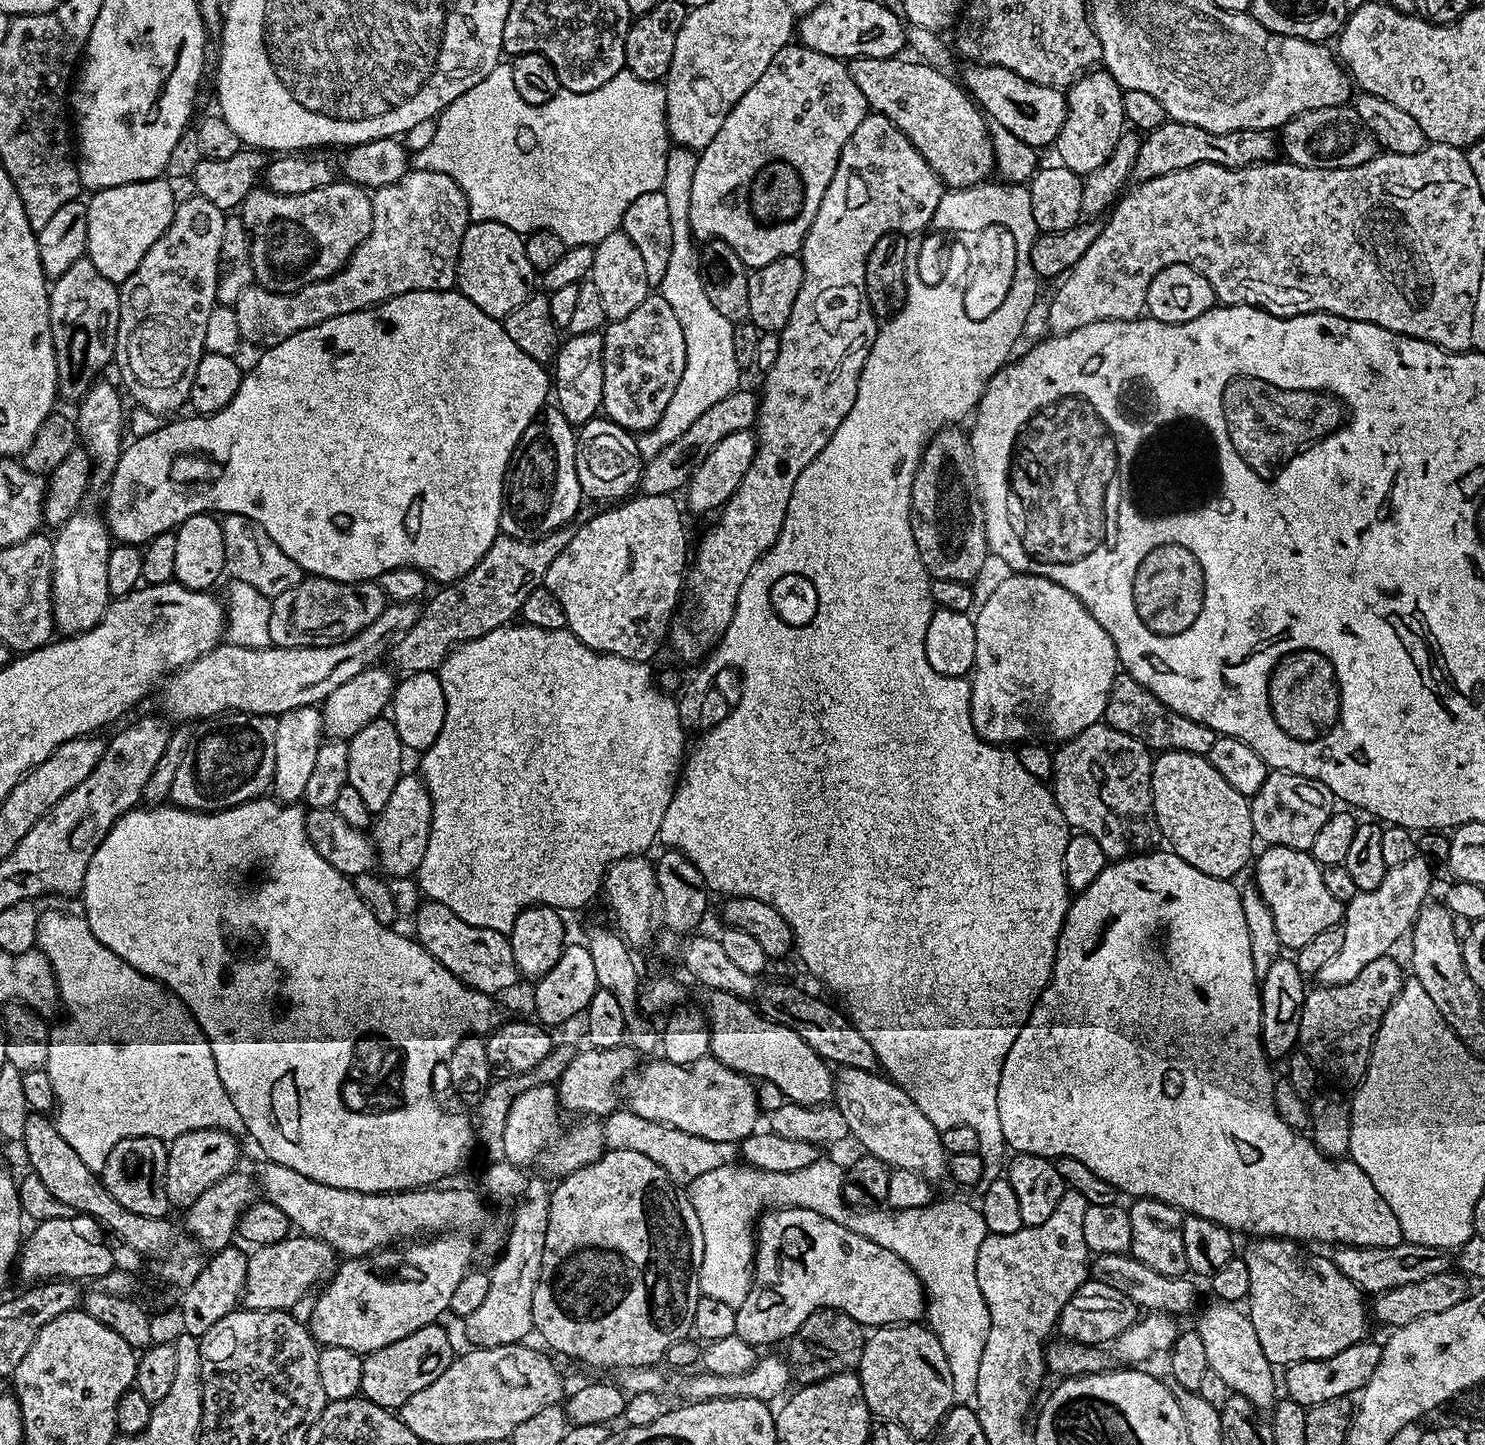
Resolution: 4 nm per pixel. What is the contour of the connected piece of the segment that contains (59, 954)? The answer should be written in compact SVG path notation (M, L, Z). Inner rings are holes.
M56 908L50 909L49 912L41 911L38 918L36 948L50 962L50 966L54 970L56 985L60 991L60 1004L68 1011L68 1016L72 1019L65 1028L60 1028L57 1032L55 1029L54 1035L48 1041L46 1071L52 1087L54 1123L58 1134L62 1134L62 1138L66 1138L66 1142L70 1142L72 1149L78 1153L78 1158L82 1158L82 1162L86 1162L86 1166L90 1166L90 1170L99 1174L106 1166L106 1158L110 1154L110 1150L114 1150L114 1146L118 1146L118 1142L126 1138L149 1136L170 1142L190 1130L210 1130L211 1128L228 1132L237 1138L245 1135L242 1114L238 1114L238 1110L234 1110L234 1102L230 1102L230 1094L226 1094L226 1090L222 1086L222 1078L218 1078L218 1066L214 1062L210 1042L205 1038L204 1032L198 1026L198 1022L193 1018L191 1012L188 1011L188 1007L173 992L169 992L161 981L153 980L151 976L134 970L134 966L130 966L122 958L118 958L118 954L114 954L114 950L102 946L102 942L98 942L98 938L94 938L87 919L80 914L75 916L72 912L59 912Z

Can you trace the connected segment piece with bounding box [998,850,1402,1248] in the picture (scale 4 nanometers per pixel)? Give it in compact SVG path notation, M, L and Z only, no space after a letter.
M1153 850L1144 853L1143 856L1129 856L1127 860L1117 860L1109 863L1107 868L1090 882L1086 890L1075 893L1074 899L1068 905L1068 913L1064 919L1064 925L1058 938L1056 947L1056 961L1052 967L1052 981L1046 986L1046 990L1038 998L1038 1002L1032 1008L1032 1016L1022 1026L1018 1038L1014 1038L1014 1046L1010 1046L1010 1054L1006 1054L1006 1062L1002 1066L1002 1078L998 1086L998 1119L1002 1121L1002 1134L1004 1143L1013 1153L1034 1154L1055 1158L1057 1156L1069 1156L1078 1158L1078 1162L1086 1162L1098 1178L1106 1178L1110 1186L1116 1188L1117 1193L1128 1195L1128 1198L1147 1198L1161 1200L1170 1206L1179 1208L1181 1212L1198 1218L1210 1218L1222 1226L1226 1226L1232 1233L1245 1232L1246 1237L1284 1237L1287 1240L1305 1242L1304 1240L1317 1240L1320 1244L1332 1244L1331 1246L1343 1246L1349 1244L1355 1248L1385 1248L1386 1246L1398 1246L1402 1243L1398 1218L1394 1218L1394 1210L1386 1206L1386 1201L1378 1190L1374 1190L1374 1182L1366 1178L1362 1166L1358 1166L1351 1158L1333 1158L1316 1145L1303 1131L1286 1126L1282 1118L1276 1113L1274 1106L1274 1086L1276 1080L1272 1076L1273 1066L1268 1057L1264 1055L1263 1046L1260 1043L1260 990L1258 977L1255 974L1254 963L1251 962L1250 930L1246 930L1246 914L1242 914L1242 902L1240 901L1241 889L1235 888L1232 880L1214 878L1210 874L1202 874L1202 870L1194 870L1190 862L1176 855L1171 850Z

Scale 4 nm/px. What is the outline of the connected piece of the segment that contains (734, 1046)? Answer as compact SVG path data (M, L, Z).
M709 991L707 995L706 1019L711 1032L711 1055L723 1062L730 1070L740 1072L749 1078L755 1078L757 1081L778 1086L778 1090L782 1090L785 1101L793 1104L824 1106L833 1099L833 1069L828 1061L821 1058L809 1044L802 1042L802 1038L798 1038L798 1034L794 1034L794 1030L770 1022L766 1017L760 1015L759 1011L749 1001L740 1000L734 994Z

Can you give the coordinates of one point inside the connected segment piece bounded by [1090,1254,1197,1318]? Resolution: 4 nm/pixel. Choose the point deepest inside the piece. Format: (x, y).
(1174, 1296)

